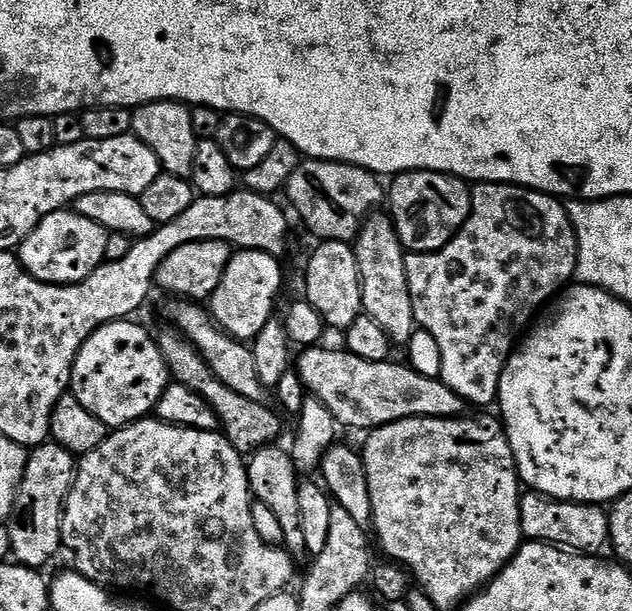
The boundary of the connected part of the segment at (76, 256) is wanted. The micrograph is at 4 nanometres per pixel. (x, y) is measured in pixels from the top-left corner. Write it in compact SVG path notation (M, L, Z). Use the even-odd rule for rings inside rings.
M73 209L57 210L46 214L44 220L33 232L23 240L22 245L17 247L16 253L23 268L36 280L41 282L55 282L57 286L71 286L74 282L82 282L88 275L106 261L104 244L108 231L96 220L88 220L84 216L74 213Z

